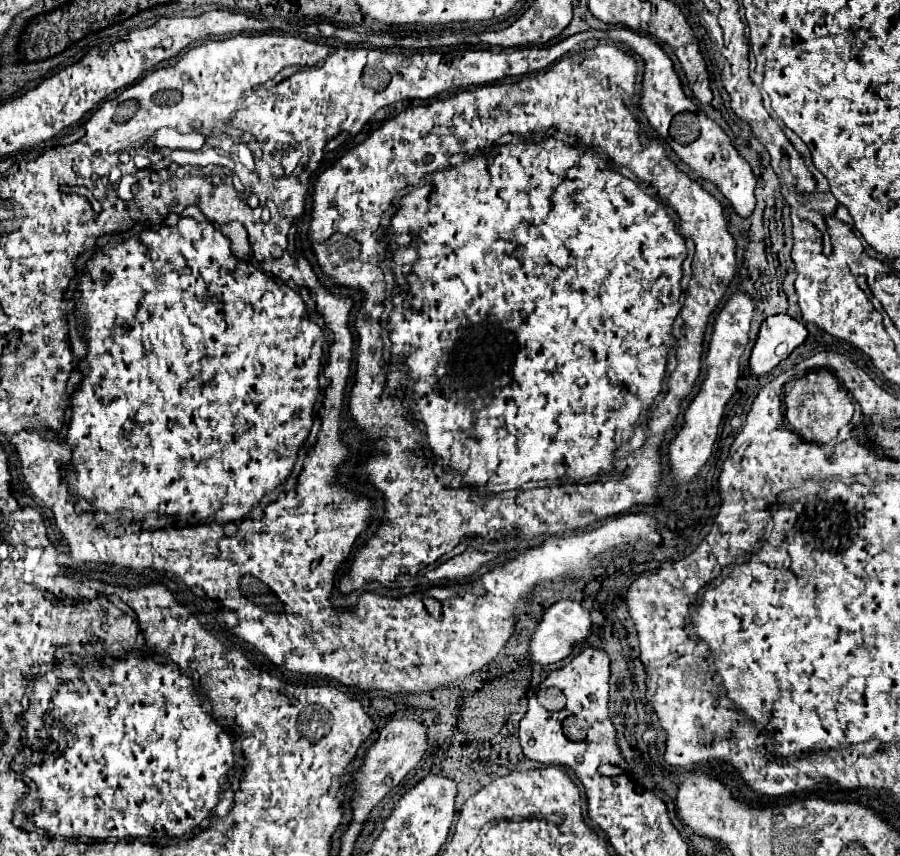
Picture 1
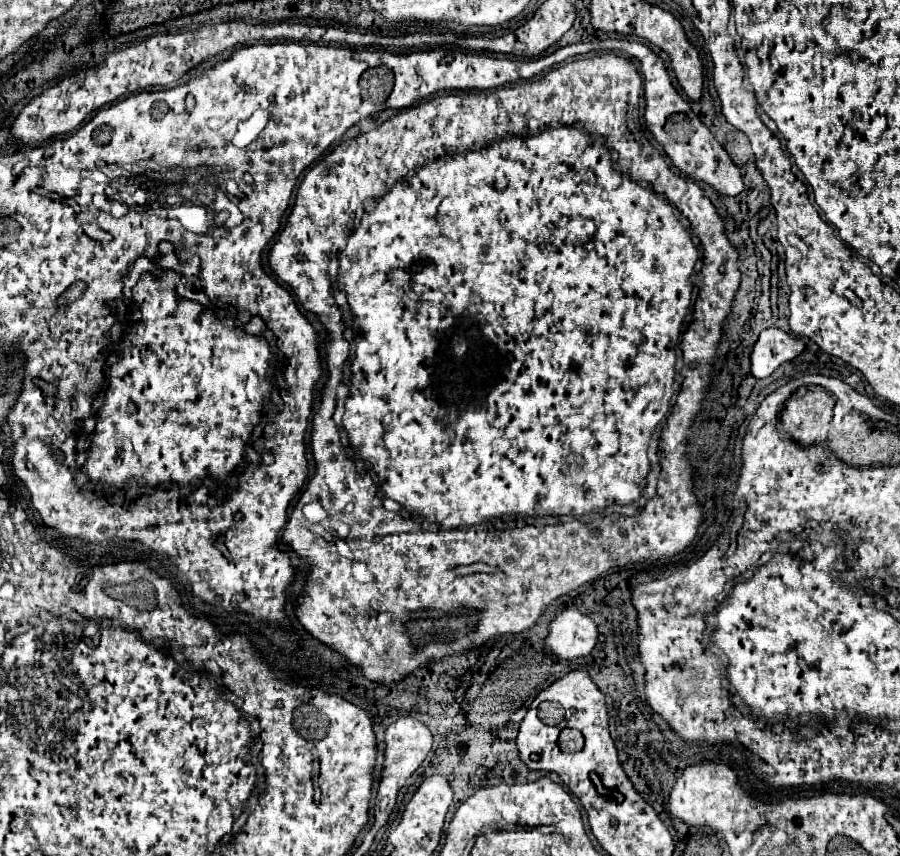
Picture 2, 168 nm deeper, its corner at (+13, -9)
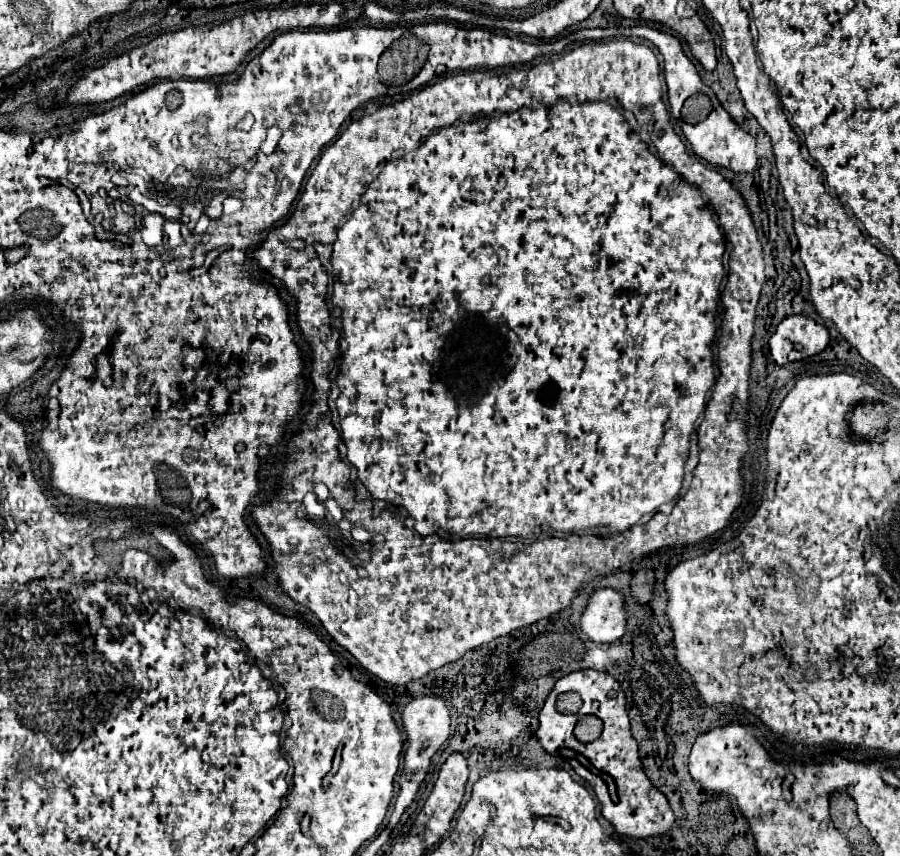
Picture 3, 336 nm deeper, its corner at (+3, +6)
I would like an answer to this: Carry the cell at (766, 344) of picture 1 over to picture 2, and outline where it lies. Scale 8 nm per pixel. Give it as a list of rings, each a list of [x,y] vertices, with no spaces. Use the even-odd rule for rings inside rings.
[[[766,328],[760,332],[752,348],[750,372],[754,378],[766,378],[780,364],[796,358],[802,350],[804,342],[800,338],[794,338],[780,328]]]

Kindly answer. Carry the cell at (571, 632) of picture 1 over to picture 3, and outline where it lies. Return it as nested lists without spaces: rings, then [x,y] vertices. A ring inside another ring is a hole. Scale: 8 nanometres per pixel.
[[[598,589],[582,615],[582,633],[596,643],[614,643],[626,633],[626,599],[620,591]]]

